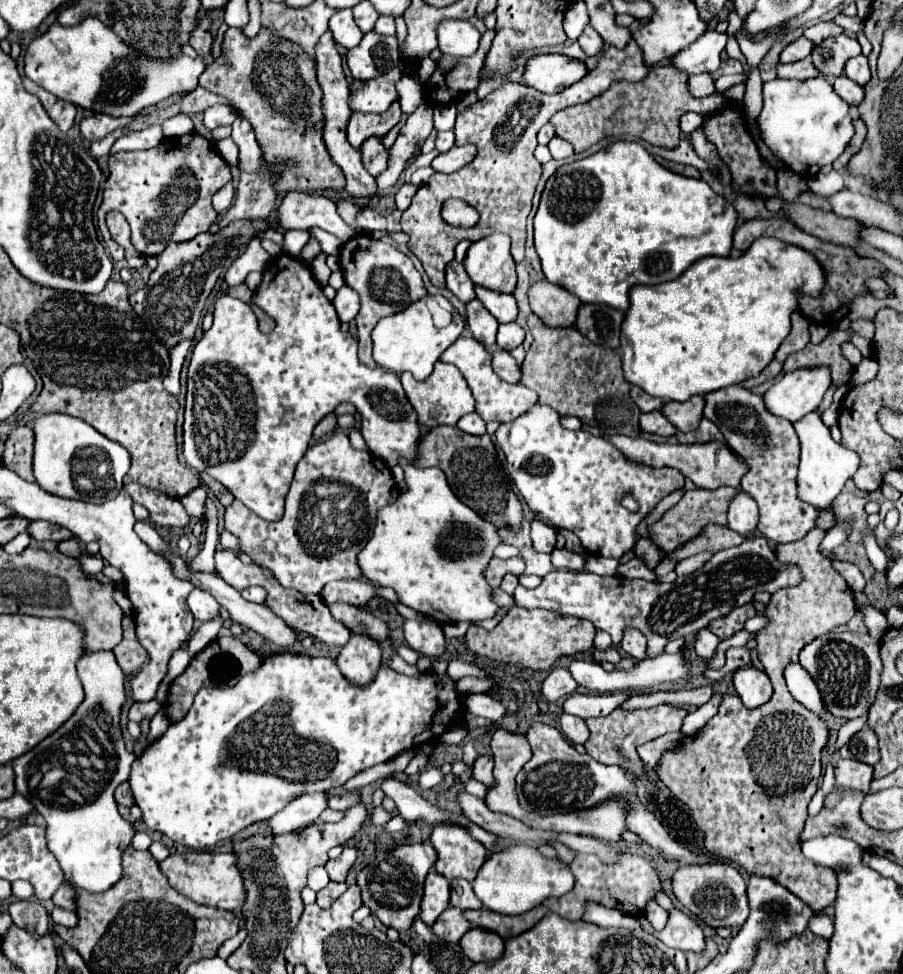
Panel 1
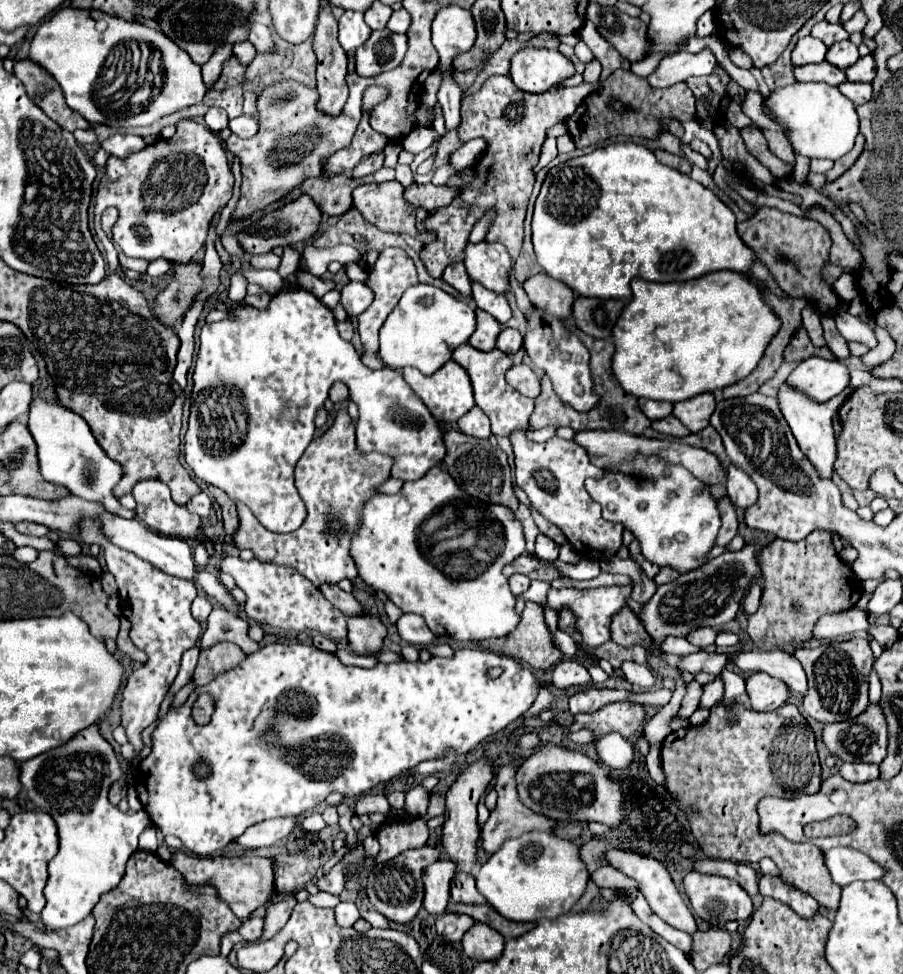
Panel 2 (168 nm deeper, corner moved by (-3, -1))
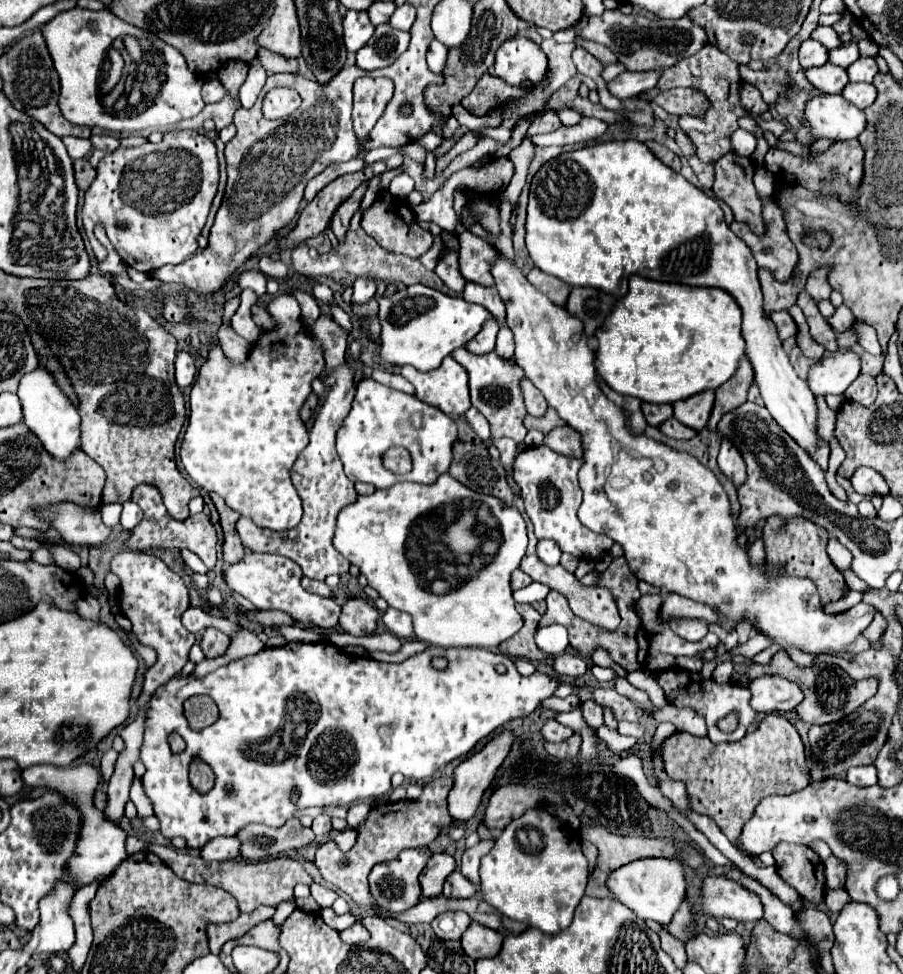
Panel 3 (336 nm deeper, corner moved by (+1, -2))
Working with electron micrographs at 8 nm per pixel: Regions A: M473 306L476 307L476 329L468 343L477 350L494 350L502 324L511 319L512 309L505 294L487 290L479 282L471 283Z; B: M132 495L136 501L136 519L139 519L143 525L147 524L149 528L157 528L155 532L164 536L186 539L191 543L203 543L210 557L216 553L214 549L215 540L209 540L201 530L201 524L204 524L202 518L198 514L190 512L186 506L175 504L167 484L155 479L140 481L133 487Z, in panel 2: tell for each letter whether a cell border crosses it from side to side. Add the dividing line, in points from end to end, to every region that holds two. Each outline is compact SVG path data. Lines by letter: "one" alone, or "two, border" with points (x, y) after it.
A: two, border (476, 308), (487, 311), (501, 325)
B: one

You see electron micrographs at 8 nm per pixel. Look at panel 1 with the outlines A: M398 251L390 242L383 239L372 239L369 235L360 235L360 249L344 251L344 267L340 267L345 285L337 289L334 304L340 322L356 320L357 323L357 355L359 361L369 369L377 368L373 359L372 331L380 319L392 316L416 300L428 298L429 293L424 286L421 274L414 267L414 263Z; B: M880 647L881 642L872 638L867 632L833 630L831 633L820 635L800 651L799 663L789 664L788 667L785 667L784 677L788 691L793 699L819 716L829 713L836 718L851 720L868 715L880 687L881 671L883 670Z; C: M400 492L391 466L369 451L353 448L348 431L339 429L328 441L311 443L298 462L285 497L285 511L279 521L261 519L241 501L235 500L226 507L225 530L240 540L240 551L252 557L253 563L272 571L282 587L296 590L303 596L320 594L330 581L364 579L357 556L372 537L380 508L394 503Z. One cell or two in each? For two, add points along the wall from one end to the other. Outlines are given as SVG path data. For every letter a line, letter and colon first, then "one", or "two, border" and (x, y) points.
A: two, border (345, 284), (359, 298), (359, 308), (354, 316), (355, 318)
B: two, border (798, 664), (809, 674), (819, 689), (824, 706), (829, 712)
C: one

